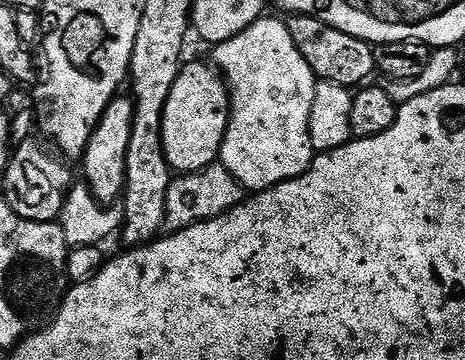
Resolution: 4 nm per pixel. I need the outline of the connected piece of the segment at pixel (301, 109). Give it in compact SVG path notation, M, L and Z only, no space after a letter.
M263 17L255 21L247 29L243 29L243 33L212 48L212 62L221 72L231 92L229 128L221 146L219 159L249 193L266 191L283 181L299 177L311 166L315 158L309 122L318 77L311 65L307 65L303 53L299 53L295 41L291 41L288 22L281 20L280 23L277 19L269 18Z

